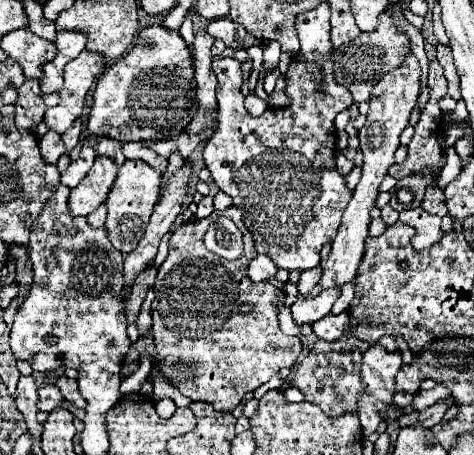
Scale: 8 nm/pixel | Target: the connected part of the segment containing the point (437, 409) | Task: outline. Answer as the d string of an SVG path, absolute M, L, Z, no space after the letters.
M448 397L448 399L444 399L444 401L438 401L438 403L430 405L430 407L428 407L426 411L422 411L422 413L402 415L398 421L400 421L402 427L404 427L404 425L412 425L412 423L422 423L424 427L432 429L436 423L442 421L442 415L444 415L444 413L448 411L448 407L452 407L452 405L456 405L456 403L454 403L452 397Z

